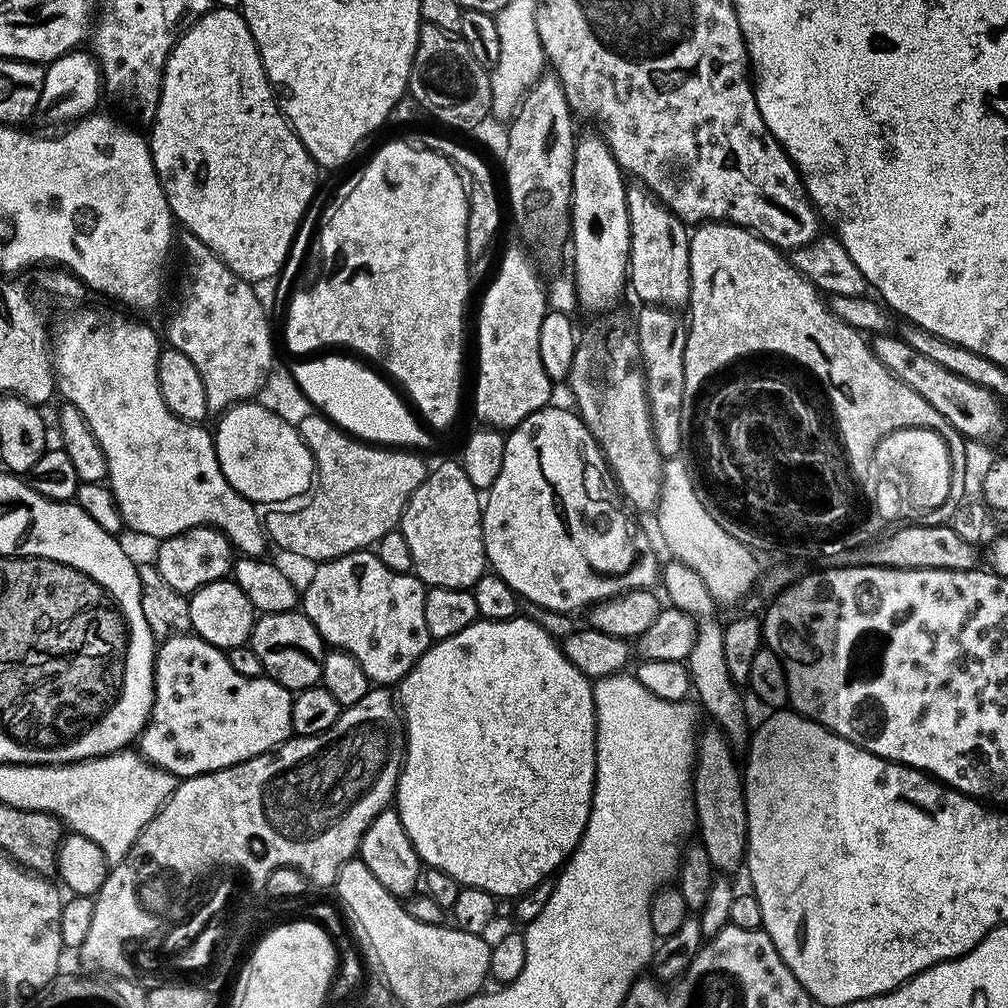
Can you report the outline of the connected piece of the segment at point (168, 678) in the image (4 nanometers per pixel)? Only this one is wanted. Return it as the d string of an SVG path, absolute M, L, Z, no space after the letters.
M195 634L169 636L157 647L152 691L152 714L138 737L138 752L177 778L201 776L241 764L279 748L293 735L293 693L265 675L246 678L238 674L238 670L230 666L225 649L215 648Z

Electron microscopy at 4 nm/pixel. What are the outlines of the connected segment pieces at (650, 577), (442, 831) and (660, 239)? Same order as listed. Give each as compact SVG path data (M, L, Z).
M549 406L538 410L534 414L530 414L530 418L526 418L522 421L517 428L511 429L506 436L506 458L502 458L502 470L498 470L498 478L494 478L494 486L490 486L486 490L486 495L482 500L482 511L480 513L480 525L482 526L482 538L484 539L484 559L490 565L491 571L495 575L502 578L502 582L506 582L506 586L510 586L510 590L514 590L517 597L521 601L529 600L532 604L537 604L540 608L545 608L548 612L576 612L579 608L583 610L591 609L593 604L600 603L601 600L612 600L615 596L623 596L626 592L638 592L641 590L648 590L653 587L652 583L657 583L658 580L658 564L656 568L656 552L652 549L652 544L648 541L648 536L635 524L634 521L628 517L629 509L622 503L622 497L616 487L616 482L612 478L612 473L608 470L608 463L604 461L604 452L600 448L600 443L593 438L590 434L590 430L584 425L584 421L580 419L579 415L571 407L568 408L555 408L555 406Z
M517 614L510 620L477 619L475 624L466 626L466 630L462 630L445 640L435 641L435 643L425 650L422 658L416 660L416 665L404 675L403 680L399 681L398 684L398 689L400 688L400 696L398 692L398 708L402 713L402 732L404 735L404 763L400 765L400 777L396 783L394 807L396 813L400 815L400 821L406 830L406 834L410 838L412 849L420 857L421 865L442 870L446 874L450 874L450 878L457 880L461 886L486 890L497 898L503 898L503 896L510 896L509 898L520 897L531 888L545 883L567 861L572 851L575 850L577 842L582 838L584 827L588 825L588 816L592 812L592 792L596 788L596 707L594 706L594 698L592 697L593 681L583 676L578 670L578 666L574 666L565 658L563 647L561 647L558 640L555 640L542 625L535 624L532 620L523 620L522 616Z
M631 185L627 192L628 217L631 226L631 254L629 256L630 290L645 305L659 304L661 307L680 308L689 298L690 234L687 225L677 218L647 188Z

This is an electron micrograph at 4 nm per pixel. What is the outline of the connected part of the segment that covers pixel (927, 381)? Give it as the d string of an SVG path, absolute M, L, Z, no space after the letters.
M877 335L871 341L872 351L886 370L910 386L914 394L922 394L922 398L926 398L926 402L930 402L930 406L934 406L934 410L938 410L938 414L942 414L942 418L946 418L946 422L950 422L950 426L958 429L960 435L969 441L996 440L1003 434L1005 405L999 396L982 386L974 386L974 382L966 382L966 378L958 378L958 374L945 370L939 362L926 358L926 354L918 354L910 342L892 335Z

